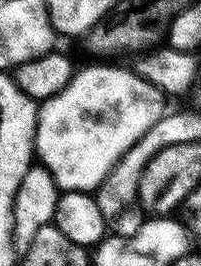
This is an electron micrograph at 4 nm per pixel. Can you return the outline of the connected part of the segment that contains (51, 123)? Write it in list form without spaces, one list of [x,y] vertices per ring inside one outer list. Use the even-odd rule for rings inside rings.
[[[80,67],[65,90],[38,105],[34,155],[63,192],[94,193],[125,150],[163,117],[163,100],[164,93],[126,67]]]

